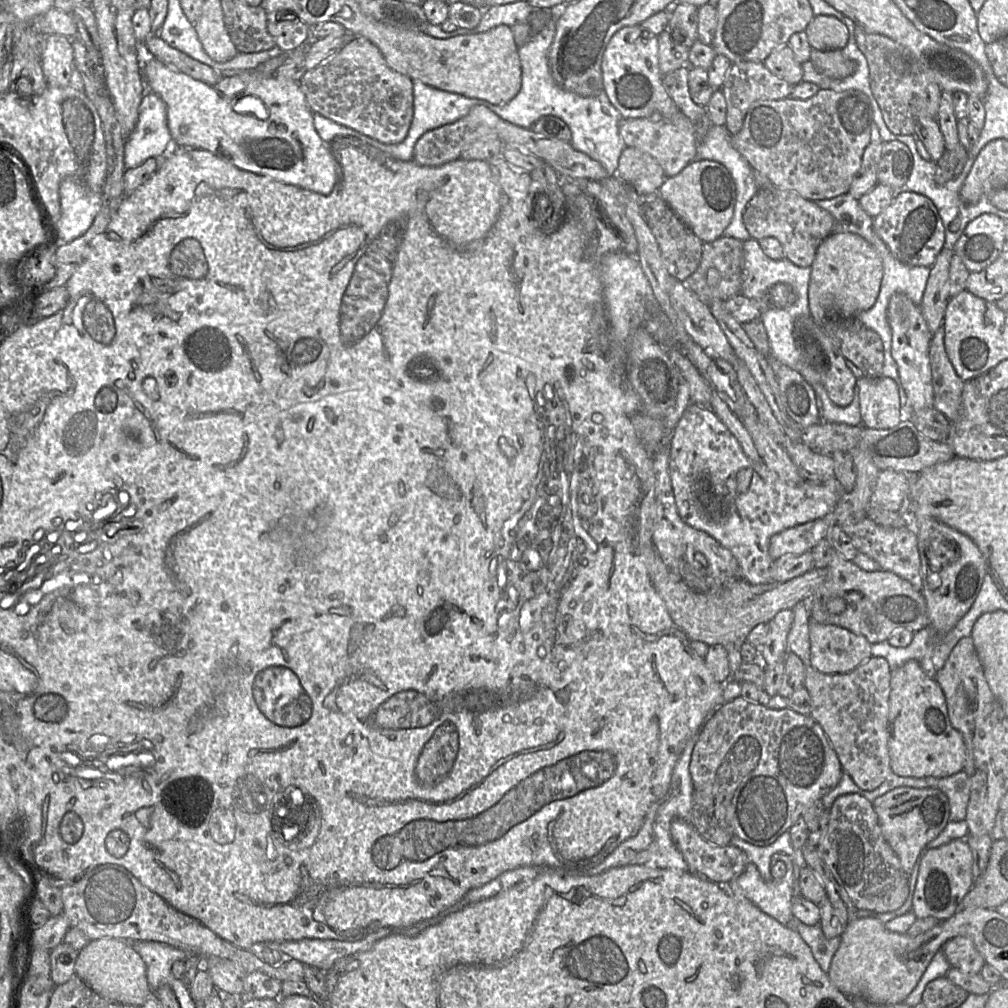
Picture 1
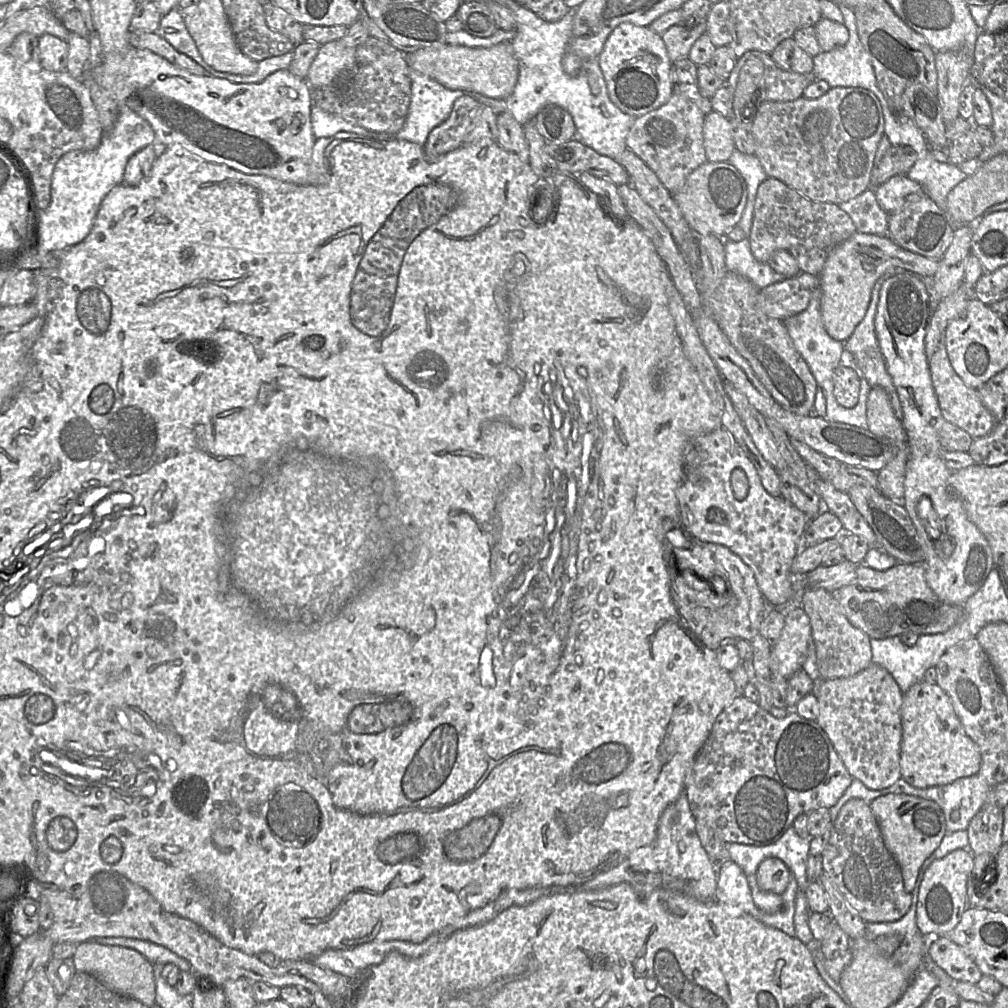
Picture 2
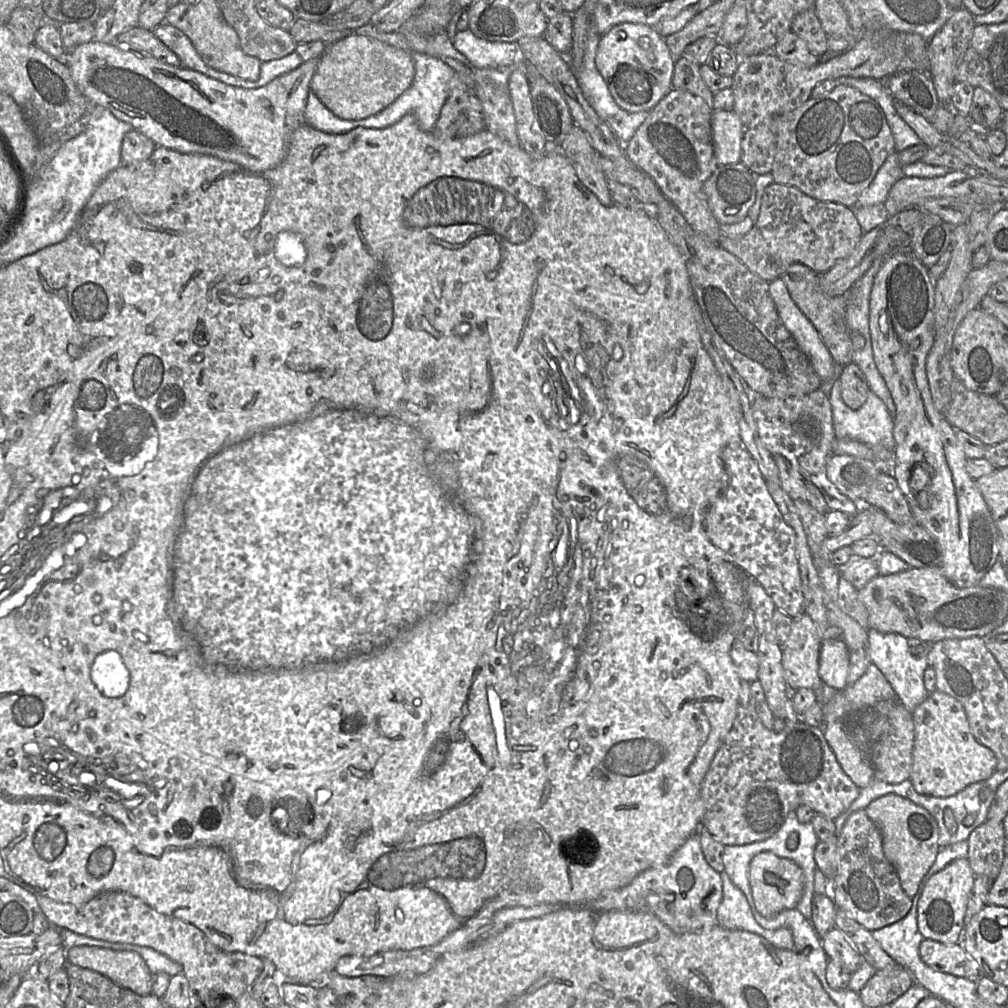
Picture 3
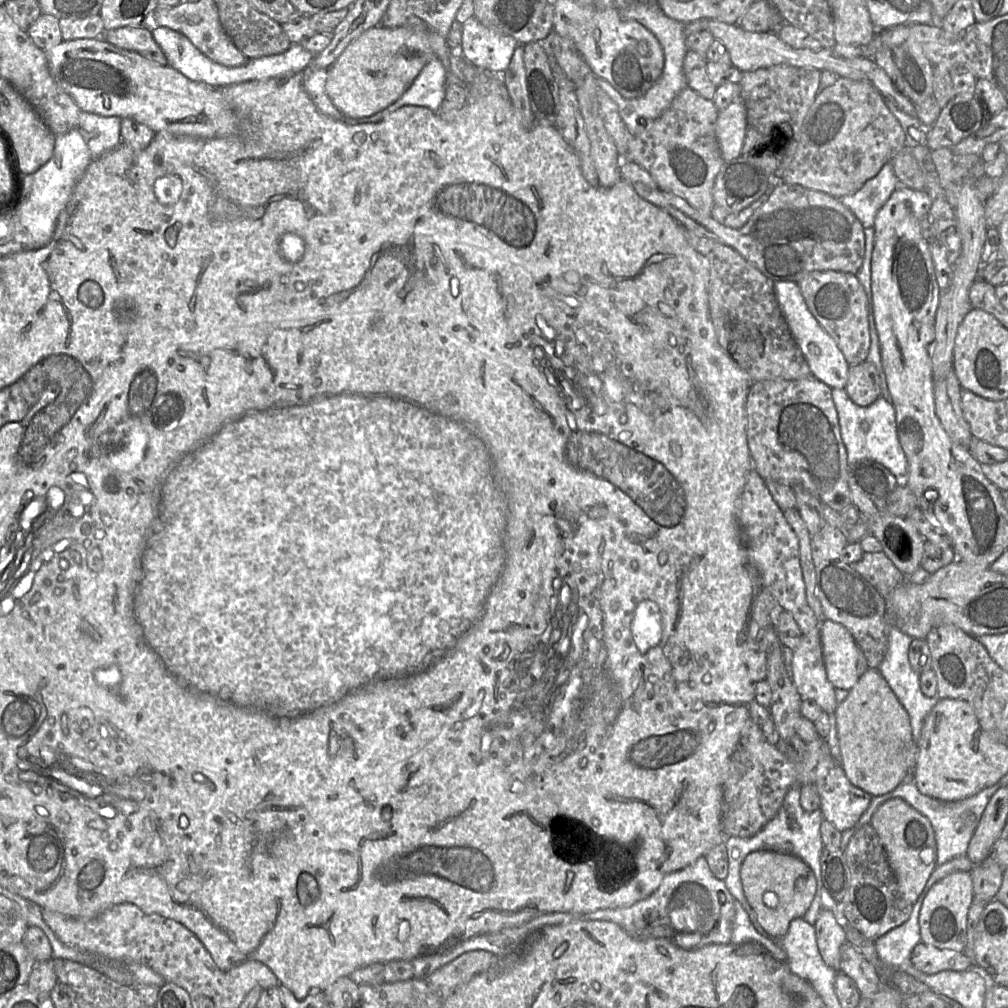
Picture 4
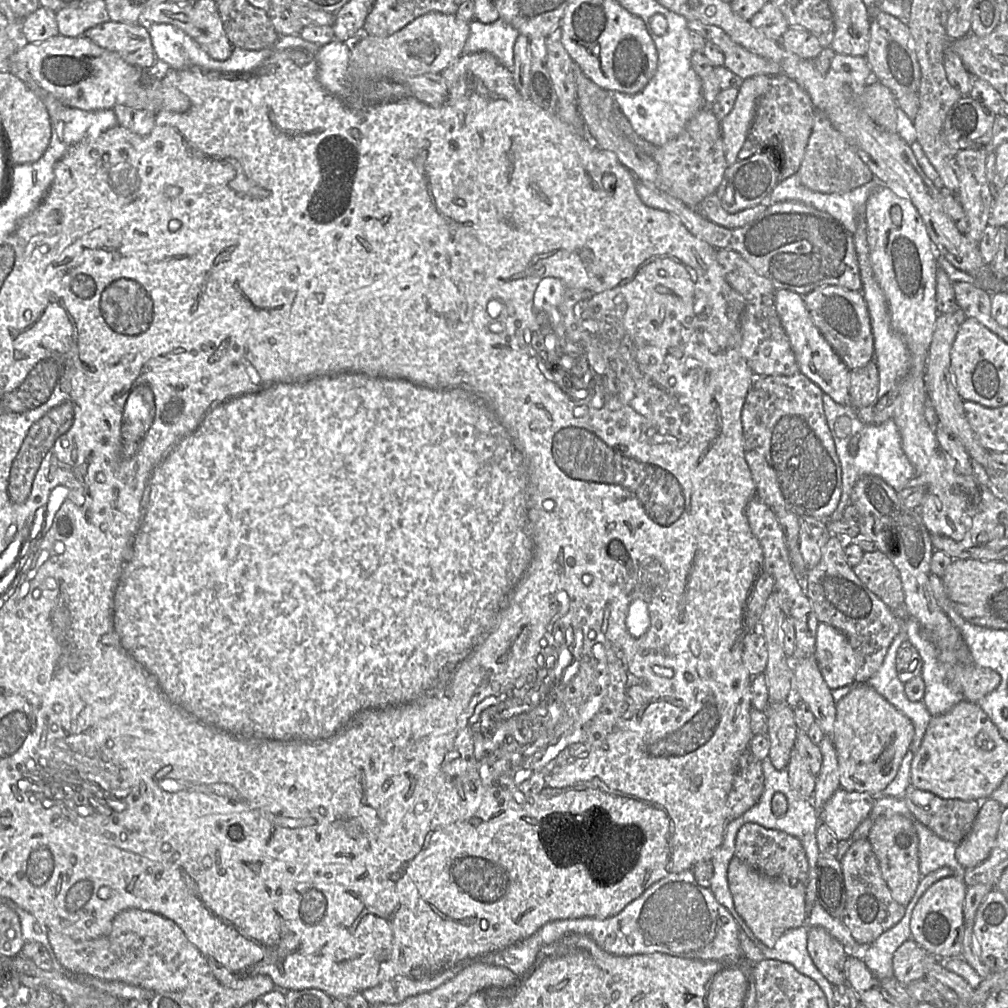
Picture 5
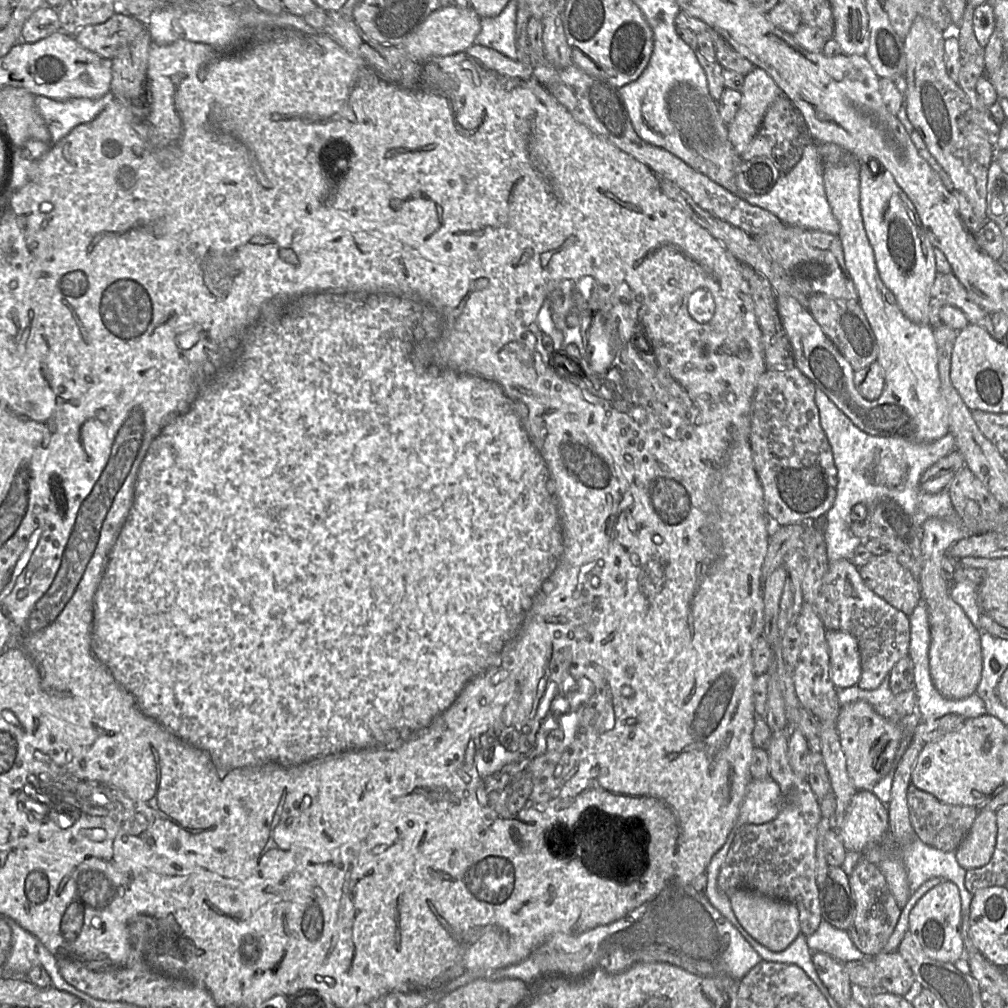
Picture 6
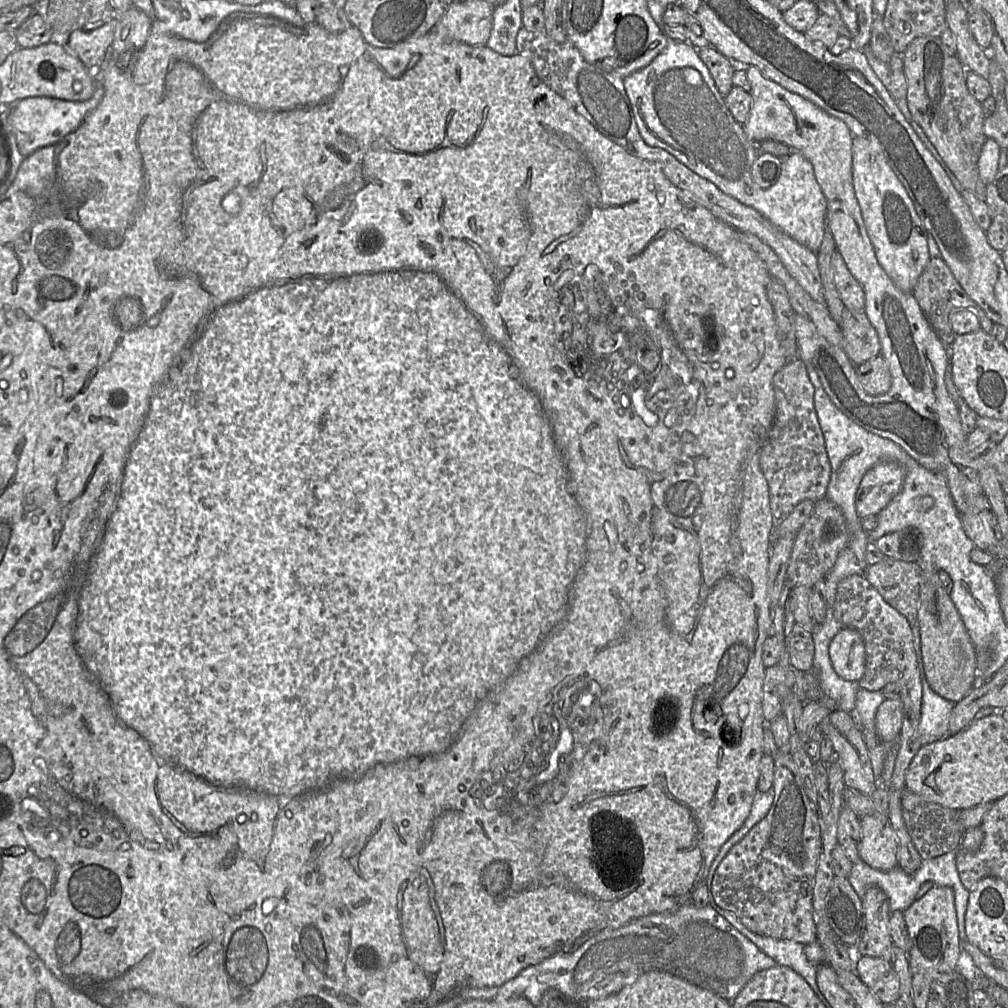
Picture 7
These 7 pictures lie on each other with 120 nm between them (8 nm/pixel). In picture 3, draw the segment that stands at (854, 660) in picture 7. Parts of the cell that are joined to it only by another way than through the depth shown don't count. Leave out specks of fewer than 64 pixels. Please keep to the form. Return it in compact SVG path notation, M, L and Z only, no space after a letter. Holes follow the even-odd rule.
M830 638L822 641L818 673L823 684L838 691L847 686L849 671L849 651L840 638Z

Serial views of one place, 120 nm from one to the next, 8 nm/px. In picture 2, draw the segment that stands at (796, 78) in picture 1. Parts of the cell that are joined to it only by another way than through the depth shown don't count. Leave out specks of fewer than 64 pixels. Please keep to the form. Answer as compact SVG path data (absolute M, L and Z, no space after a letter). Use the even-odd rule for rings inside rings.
M794 38L783 40L771 53L774 62L784 70L811 74L813 57L806 53Z

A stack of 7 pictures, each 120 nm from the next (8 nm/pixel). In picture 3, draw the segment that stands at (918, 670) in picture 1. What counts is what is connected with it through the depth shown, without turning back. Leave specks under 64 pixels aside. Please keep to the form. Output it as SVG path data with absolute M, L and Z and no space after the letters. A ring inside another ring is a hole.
M937 689L929 693L912 712L912 719L915 736L909 780L917 793L940 798L954 796L970 784L989 779L997 771L997 759L994 753L973 736L964 707L952 696Z

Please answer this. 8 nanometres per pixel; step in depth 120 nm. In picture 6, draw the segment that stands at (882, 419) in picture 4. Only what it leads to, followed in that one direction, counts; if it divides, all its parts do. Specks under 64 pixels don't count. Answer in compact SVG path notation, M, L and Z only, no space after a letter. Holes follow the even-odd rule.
M816 388L815 403L819 410L820 425L833 452L838 472L837 494L832 507L826 513L824 538L828 562L839 559L851 560L855 549L864 541L850 530L851 510L858 503L868 508L882 497L895 500L920 526L929 518L940 518L958 527L964 527L951 502L948 489L937 494L927 494L920 489L922 474L955 448L955 438L949 432L930 443L916 443L900 438L868 435L855 426L837 406Z

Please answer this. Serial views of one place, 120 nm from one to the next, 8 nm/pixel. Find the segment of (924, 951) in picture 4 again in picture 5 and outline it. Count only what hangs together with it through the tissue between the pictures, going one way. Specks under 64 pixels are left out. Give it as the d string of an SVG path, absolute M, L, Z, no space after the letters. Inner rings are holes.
M912 938L905 941L893 955L893 975L903 985L923 979L928 962L939 959L930 955Z

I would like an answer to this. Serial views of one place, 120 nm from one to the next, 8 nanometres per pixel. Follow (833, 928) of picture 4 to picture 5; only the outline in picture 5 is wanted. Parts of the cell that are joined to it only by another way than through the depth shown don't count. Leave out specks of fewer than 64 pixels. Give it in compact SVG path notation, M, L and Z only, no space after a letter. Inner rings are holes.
M817 926L809 928L807 949L815 966L833 986L847 983L847 953L826 929Z

